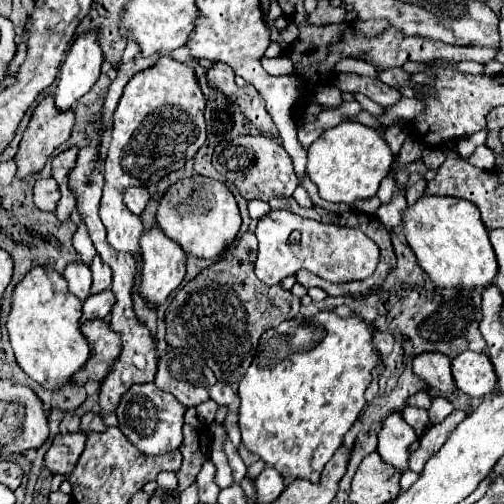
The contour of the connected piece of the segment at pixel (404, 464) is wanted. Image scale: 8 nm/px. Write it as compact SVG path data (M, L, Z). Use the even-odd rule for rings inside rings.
M391 413L383 421L377 451L385 463L399 469L399 473L405 473L409 471L409 445L413 441L417 441L413 429L401 419L399 413Z

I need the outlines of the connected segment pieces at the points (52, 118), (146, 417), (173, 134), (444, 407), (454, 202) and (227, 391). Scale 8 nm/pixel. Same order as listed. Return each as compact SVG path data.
M45 97L35 109L33 109L33 115L31 115L31 121L23 133L23 139L19 143L19 149L17 149L17 155L13 157L15 163L17 163L17 173L15 177L19 179L25 179L27 175L33 175L33 173L39 173L47 161L47 157L63 143L69 139L71 135L71 129L73 129L73 123L75 123L75 117L73 117L73 111L57 111L55 105L53 105L53 97Z
M155 383L145 385L133 385L123 397L117 407L117 419L119 429L125 433L125 437L145 455L163 455L169 451L179 449L183 441L183 413L185 407L171 395L155 387Z
M171 59L159 61L137 73L123 89L113 117L113 139L103 161L103 197L101 219L107 227L107 241L115 251L139 255L139 237L145 231L137 215L123 203L123 191L131 185L153 185L161 177L179 171L205 143L205 97L197 83L193 67Z
M443 397L433 399L433 405L431 405L431 409L429 409L429 419L431 419L433 423L443 421L449 413L453 413L453 405L451 405L447 399L443 399Z
M423 195L403 211L403 235L419 267L437 287L483 289L497 275L497 261L477 205L459 197Z
M225 383L213 385L211 391L209 391L209 395L211 395L211 399L213 399L217 405L231 405L231 403L235 401L233 389L231 389L229 385L225 385Z

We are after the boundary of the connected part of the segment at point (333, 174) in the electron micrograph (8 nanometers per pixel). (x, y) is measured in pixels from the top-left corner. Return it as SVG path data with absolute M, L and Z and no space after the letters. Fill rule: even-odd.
M343 121L333 129L327 129L311 147L307 173L319 189L319 197L329 203L355 203L369 199L377 193L383 177L389 173L393 153L383 137L361 123Z

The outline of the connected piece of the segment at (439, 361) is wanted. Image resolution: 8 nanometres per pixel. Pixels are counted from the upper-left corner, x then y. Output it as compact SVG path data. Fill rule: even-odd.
M423 353L413 359L415 373L441 393L453 393L455 381L451 377L451 359L441 353Z

